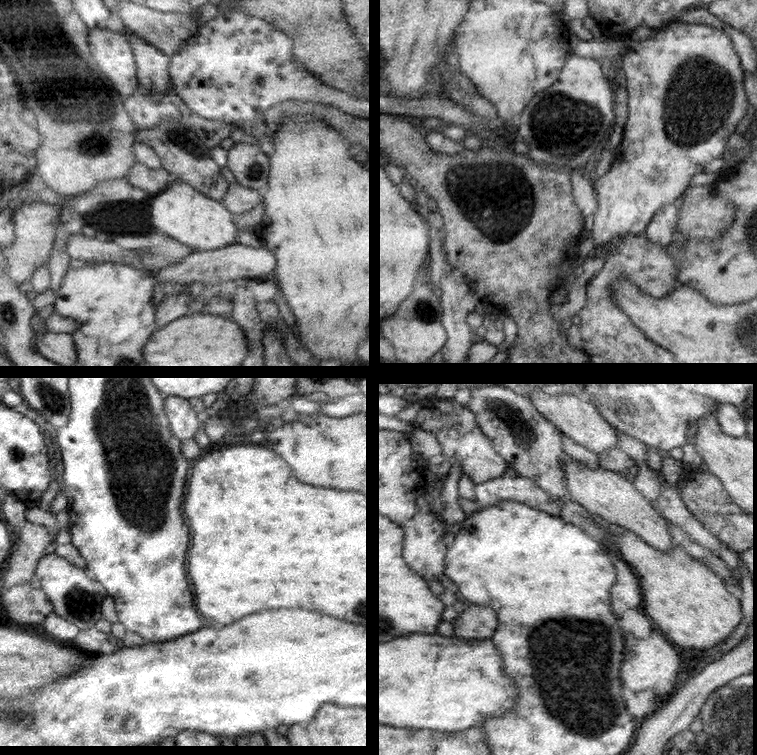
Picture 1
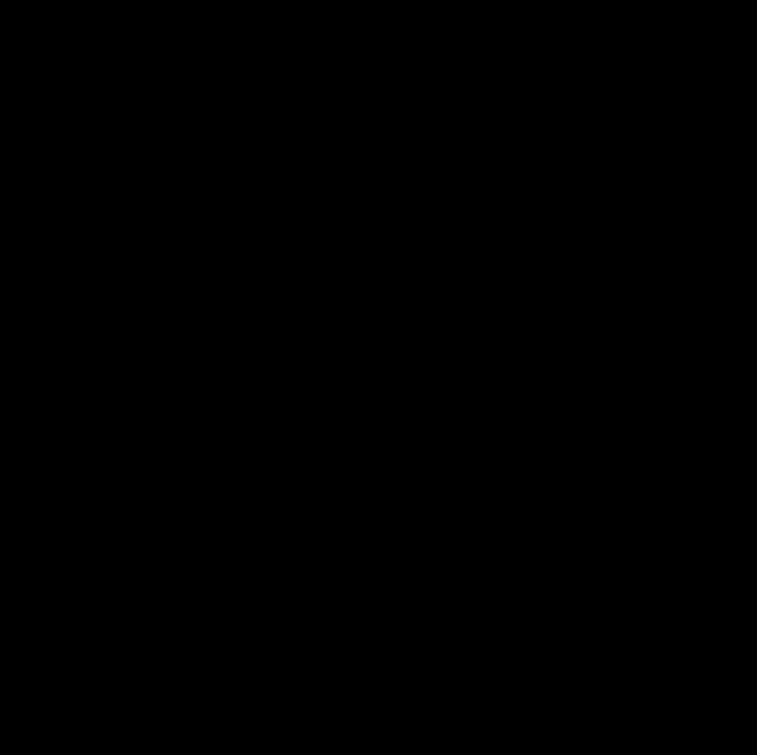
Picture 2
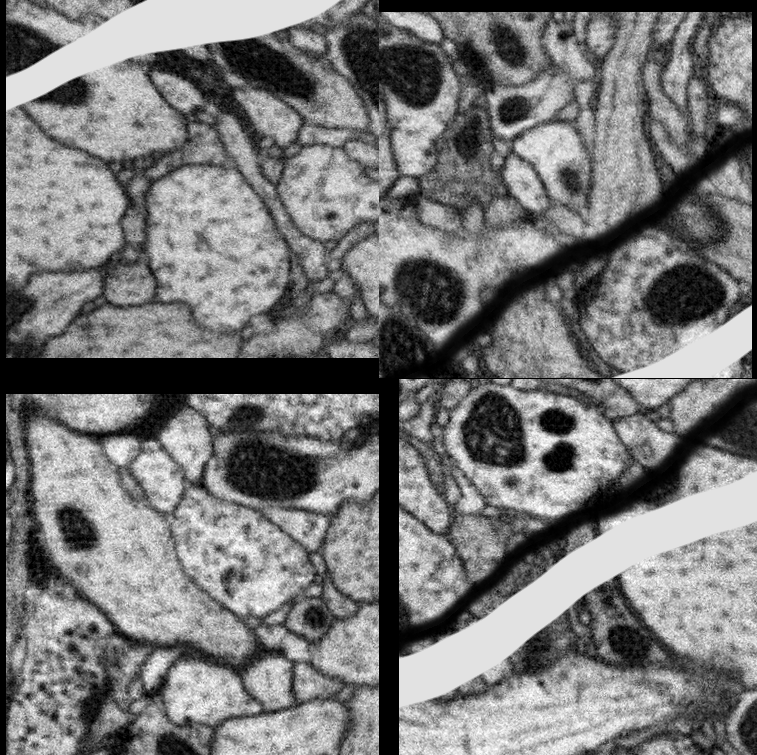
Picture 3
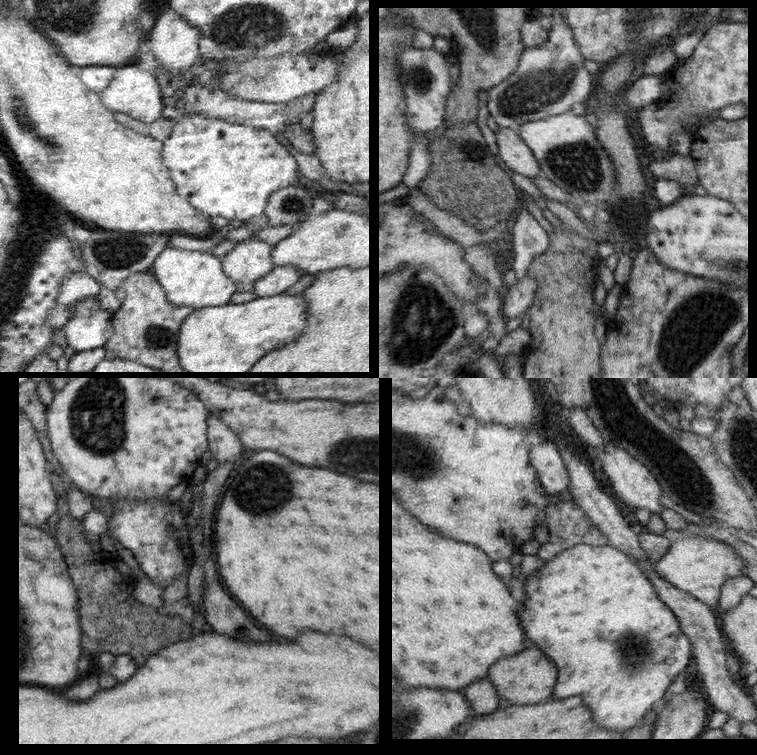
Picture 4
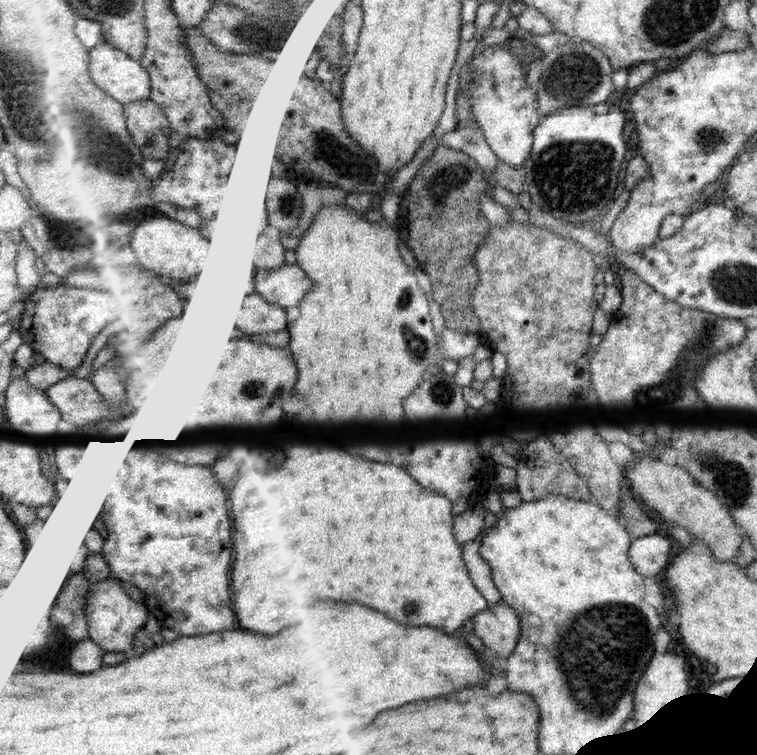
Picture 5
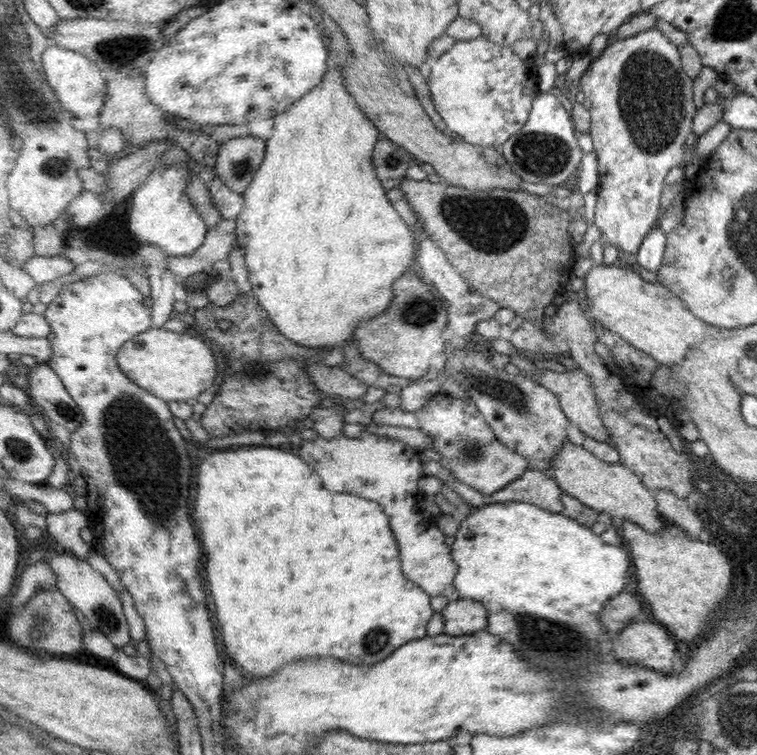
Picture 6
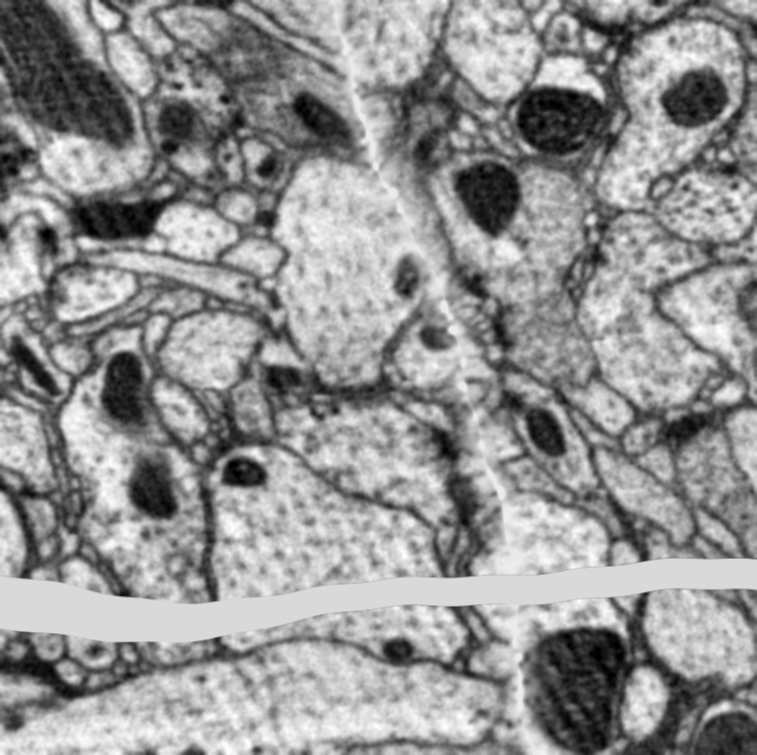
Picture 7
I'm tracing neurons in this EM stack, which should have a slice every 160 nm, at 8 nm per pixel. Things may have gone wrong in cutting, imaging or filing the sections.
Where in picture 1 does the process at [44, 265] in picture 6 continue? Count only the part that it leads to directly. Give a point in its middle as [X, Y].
[80, 248]

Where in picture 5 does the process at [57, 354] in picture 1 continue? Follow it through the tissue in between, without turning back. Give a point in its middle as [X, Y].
[79, 400]

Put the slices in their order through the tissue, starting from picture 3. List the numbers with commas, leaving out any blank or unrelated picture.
3, 4, 5, 7, 1, 6

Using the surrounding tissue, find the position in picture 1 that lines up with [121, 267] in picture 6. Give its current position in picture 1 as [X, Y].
[142, 251]

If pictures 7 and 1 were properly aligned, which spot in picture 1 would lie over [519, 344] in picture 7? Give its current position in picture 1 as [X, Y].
[517, 352]

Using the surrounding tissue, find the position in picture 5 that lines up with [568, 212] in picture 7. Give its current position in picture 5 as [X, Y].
[578, 271]

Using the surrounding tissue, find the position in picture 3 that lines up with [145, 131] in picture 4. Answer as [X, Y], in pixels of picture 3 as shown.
[164, 513]

